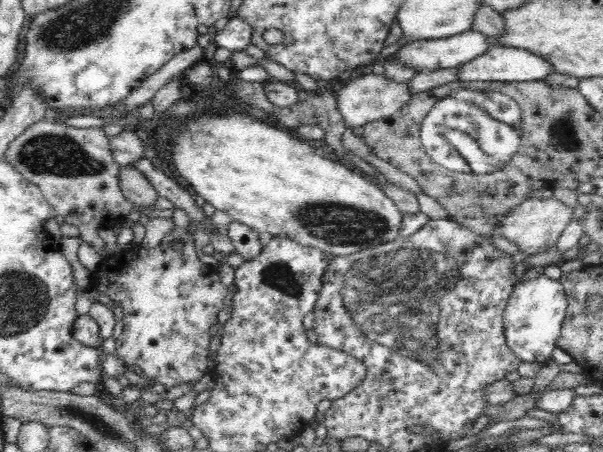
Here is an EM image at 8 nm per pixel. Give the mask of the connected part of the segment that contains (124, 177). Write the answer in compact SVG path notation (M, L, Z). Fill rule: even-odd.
M121 165L118 179L123 196L133 204L149 206L160 196L145 175L133 166Z

